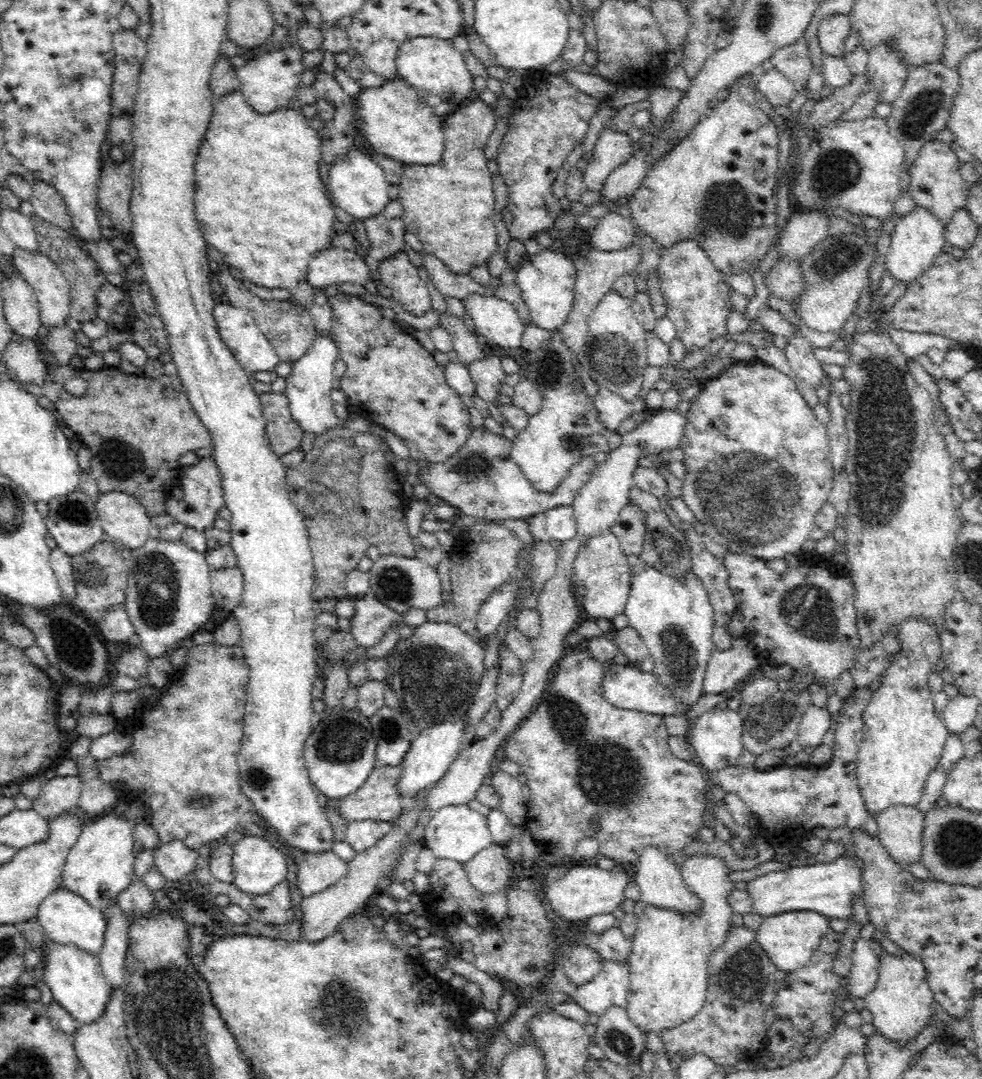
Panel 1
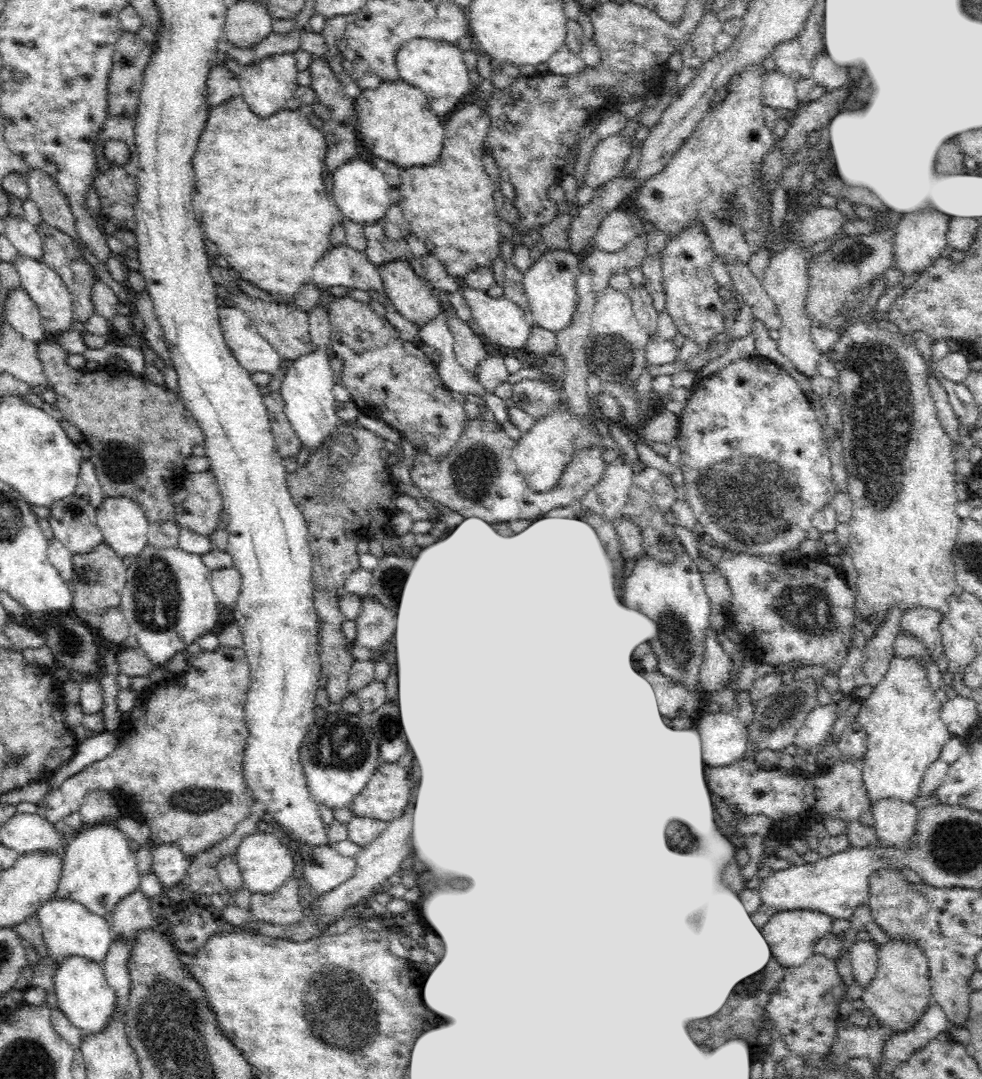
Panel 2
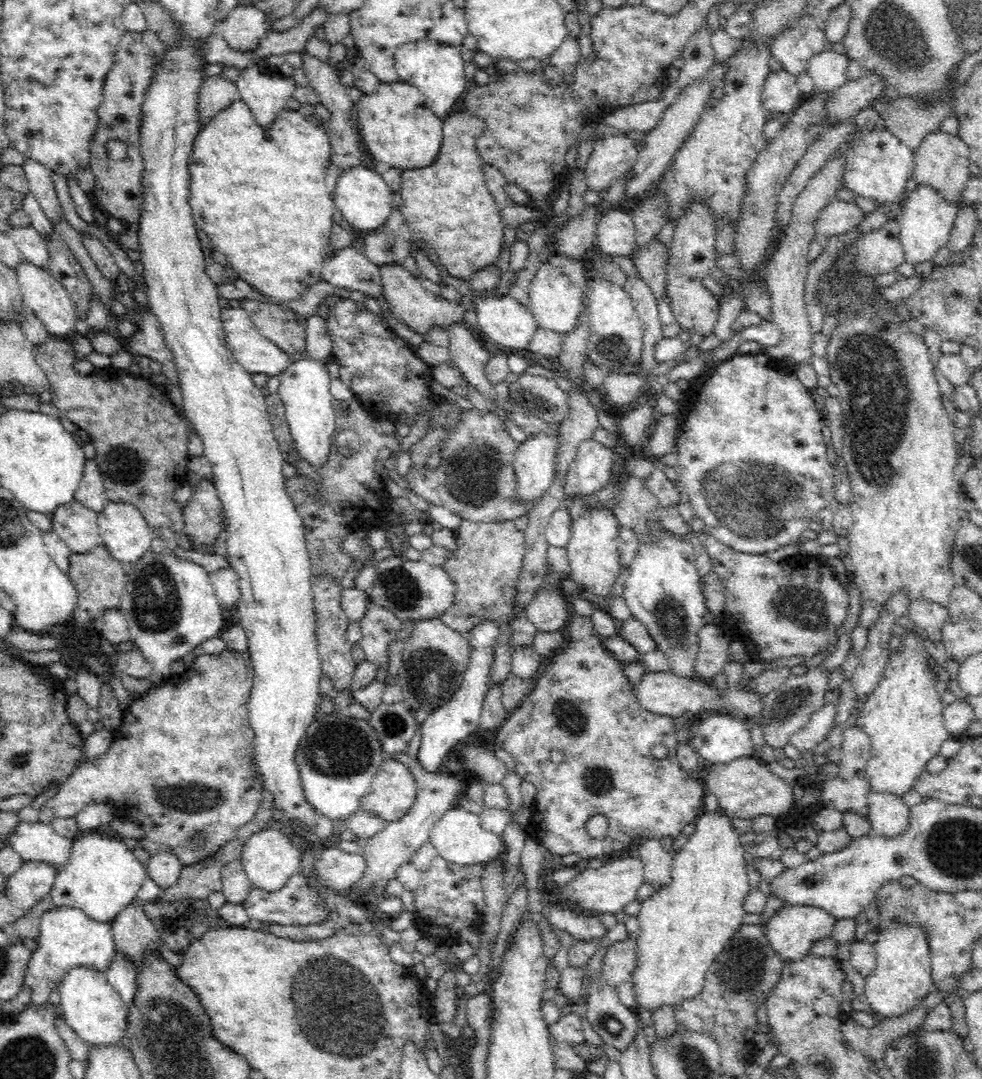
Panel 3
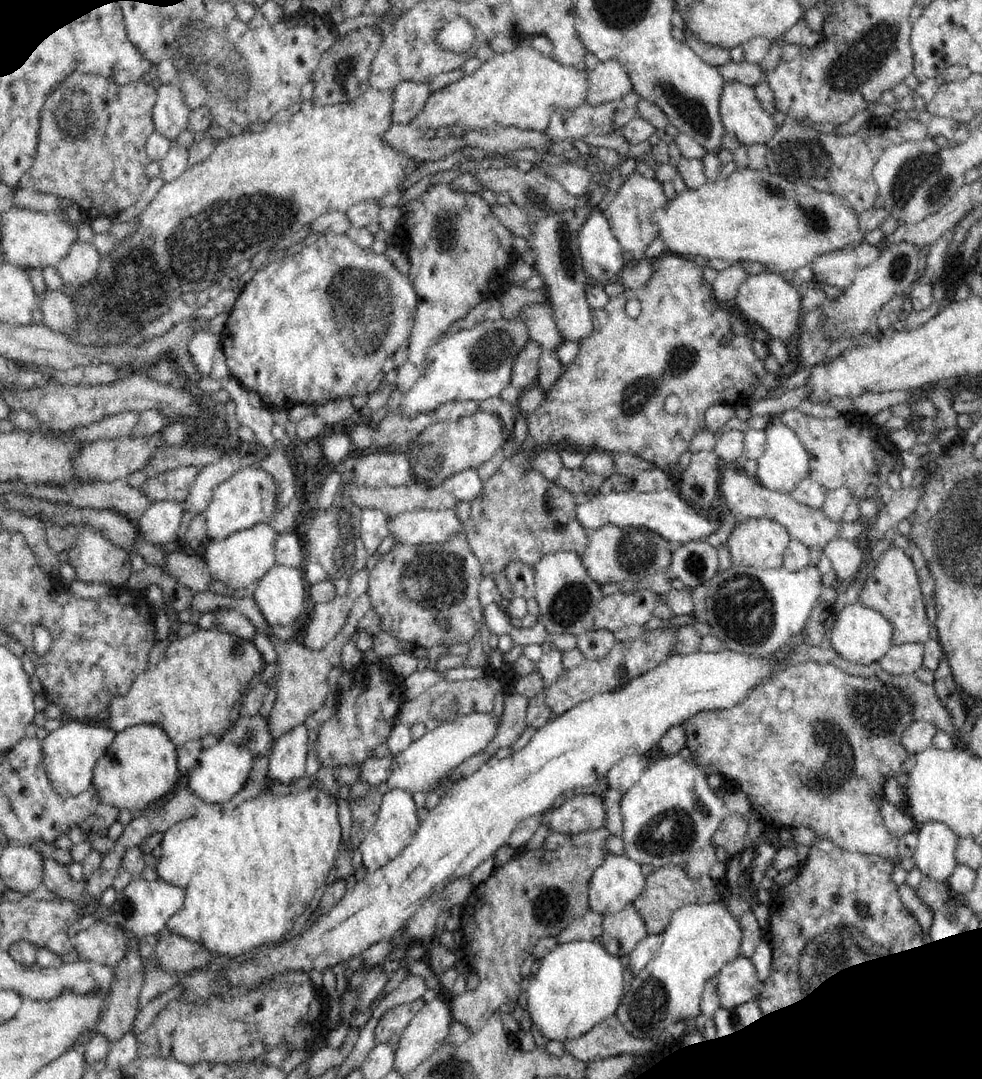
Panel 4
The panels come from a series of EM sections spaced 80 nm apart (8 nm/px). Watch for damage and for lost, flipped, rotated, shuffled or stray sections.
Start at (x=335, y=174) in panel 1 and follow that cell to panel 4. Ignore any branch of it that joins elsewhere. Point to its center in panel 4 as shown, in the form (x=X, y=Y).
(x=224, y=768)

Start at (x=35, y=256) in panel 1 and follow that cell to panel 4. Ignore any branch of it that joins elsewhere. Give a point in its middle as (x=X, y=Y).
(x=424, y=1034)

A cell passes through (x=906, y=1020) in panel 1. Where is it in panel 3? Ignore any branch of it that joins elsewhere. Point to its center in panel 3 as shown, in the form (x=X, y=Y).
(x=904, y=974)

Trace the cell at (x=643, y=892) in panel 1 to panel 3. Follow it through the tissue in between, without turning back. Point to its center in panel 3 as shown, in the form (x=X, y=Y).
(x=657, y=863)

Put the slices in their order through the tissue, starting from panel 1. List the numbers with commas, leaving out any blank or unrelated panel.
1, 2, 3, 4

